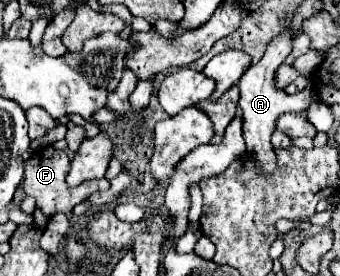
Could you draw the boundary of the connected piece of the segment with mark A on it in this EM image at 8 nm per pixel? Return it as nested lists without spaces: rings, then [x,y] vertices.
[[[284,27],[282,35],[272,39],[272,43],[268,45],[264,57],[260,61],[252,63],[250,69],[240,77],[240,83],[238,83],[238,87],[240,87],[238,107],[240,107],[242,131],[244,131],[246,147],[254,155],[258,167],[264,173],[272,173],[276,169],[276,157],[274,157],[274,149],[272,149],[272,143],[270,143],[270,135],[276,129],[276,119],[286,111],[306,111],[306,107],[316,101],[316,97],[314,97],[314,93],[310,89],[306,89],[302,93],[296,93],[296,95],[286,95],[284,91],[278,91],[274,87],[274,73],[282,65],[282,61],[288,57],[290,41],[292,41],[292,35],[290,35],[288,27]]]

